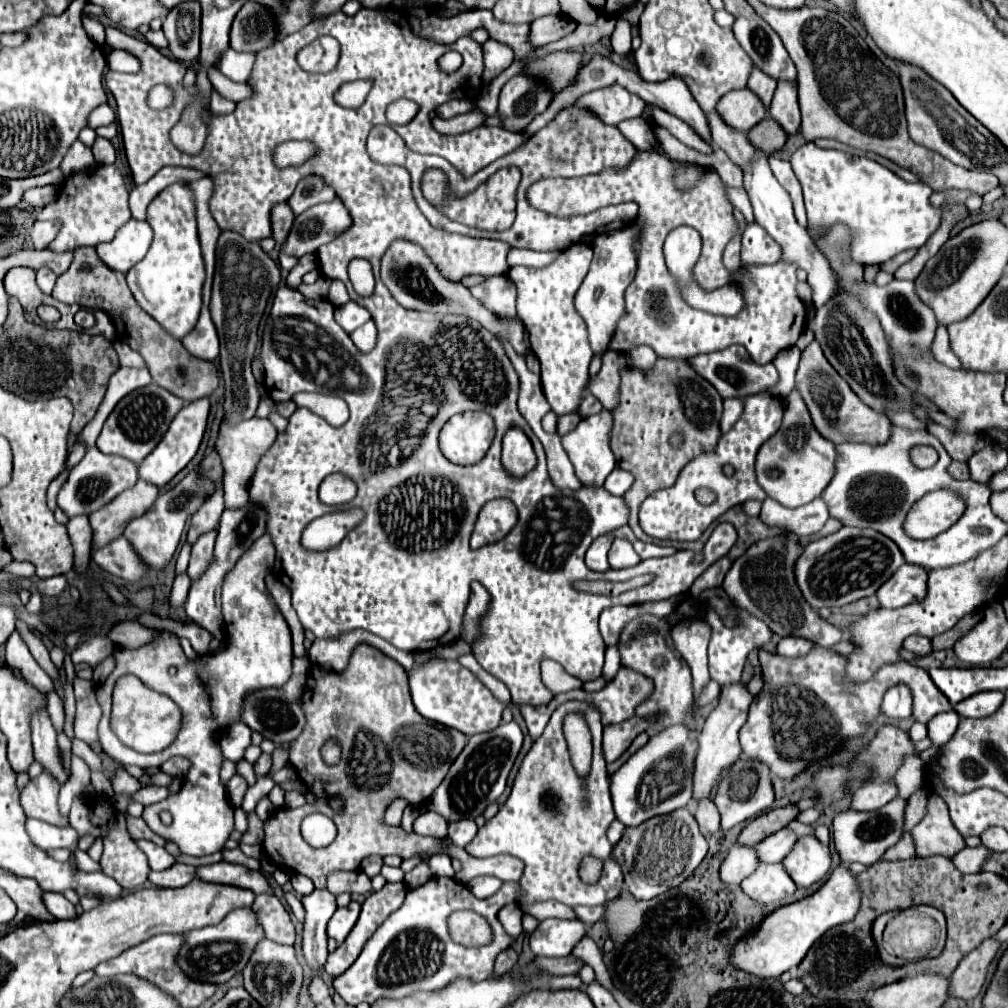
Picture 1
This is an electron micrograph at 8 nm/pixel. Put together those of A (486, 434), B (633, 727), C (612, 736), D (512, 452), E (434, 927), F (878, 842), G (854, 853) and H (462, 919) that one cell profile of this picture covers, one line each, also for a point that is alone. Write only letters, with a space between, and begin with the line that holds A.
A
B C
D
E
F G
H

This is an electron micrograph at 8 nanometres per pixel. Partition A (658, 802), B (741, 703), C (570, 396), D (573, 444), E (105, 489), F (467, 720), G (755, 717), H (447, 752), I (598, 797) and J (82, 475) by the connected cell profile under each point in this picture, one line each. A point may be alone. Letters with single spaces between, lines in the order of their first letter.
A
B
C
D
E J
F
G
H
I

